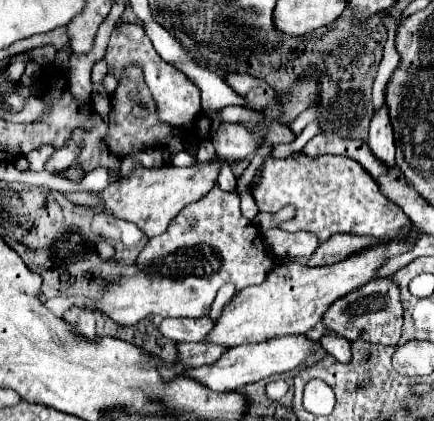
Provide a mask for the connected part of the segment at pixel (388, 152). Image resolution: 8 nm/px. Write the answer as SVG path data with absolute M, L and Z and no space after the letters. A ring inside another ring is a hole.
M386 105L380 111L376 111L376 115L370 123L368 145L370 145L370 151L374 153L374 157L382 165L388 165L388 169L394 169L394 135L392 135L392 125L390 125Z

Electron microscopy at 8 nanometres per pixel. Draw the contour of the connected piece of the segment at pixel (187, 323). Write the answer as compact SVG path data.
M210 317L162 319L156 325L156 329L164 337L168 337L168 339L172 339L176 343L180 343L180 341L202 341L210 333L212 327L214 327L214 321Z

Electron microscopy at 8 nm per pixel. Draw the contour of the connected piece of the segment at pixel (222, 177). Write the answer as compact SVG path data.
M226 162L223 163L220 173L218 175L218 186L226 192L232 192L236 189L237 179L233 174L231 166Z

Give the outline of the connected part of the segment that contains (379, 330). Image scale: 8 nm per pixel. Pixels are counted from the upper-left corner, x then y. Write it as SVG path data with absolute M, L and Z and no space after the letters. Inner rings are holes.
M380 279L380 281L370 281L358 291L348 293L346 297L334 301L332 307L326 311L326 315L322 317L322 321L332 333L346 337L348 341L362 339L378 345L398 345L402 329L402 313L404 309L398 297L398 287L390 279Z

